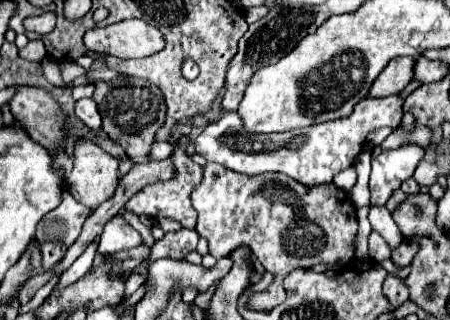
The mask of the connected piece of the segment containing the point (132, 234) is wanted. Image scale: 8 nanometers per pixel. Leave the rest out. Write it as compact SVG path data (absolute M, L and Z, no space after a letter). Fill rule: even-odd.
M115 215L103 227L103 233L99 237L99 253L111 255L117 251L133 249L135 245L141 243L143 243L141 235L123 219L123 215Z

